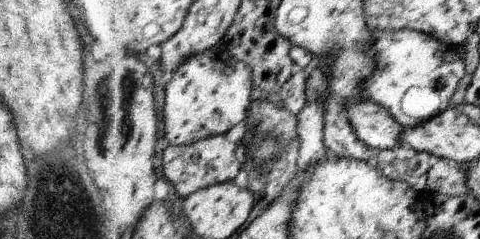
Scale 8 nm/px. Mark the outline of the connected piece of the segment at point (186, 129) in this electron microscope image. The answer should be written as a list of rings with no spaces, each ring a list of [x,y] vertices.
[[[224,45],[189,59],[174,73],[170,83],[163,117],[166,138],[172,146],[189,146],[230,133],[238,123],[248,119],[252,91],[256,87],[249,63],[230,55]]]

